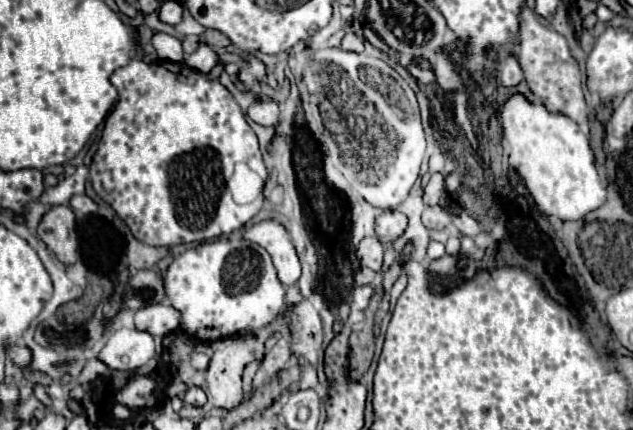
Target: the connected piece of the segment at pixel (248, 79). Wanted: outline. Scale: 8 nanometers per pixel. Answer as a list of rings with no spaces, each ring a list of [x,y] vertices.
[[[247,55],[245,59],[249,65],[241,67],[241,75],[239,75],[237,83],[241,83],[241,89],[249,91],[249,89],[253,89],[253,85],[257,85],[257,81],[265,79],[265,65],[259,59],[255,59],[253,55]]]

